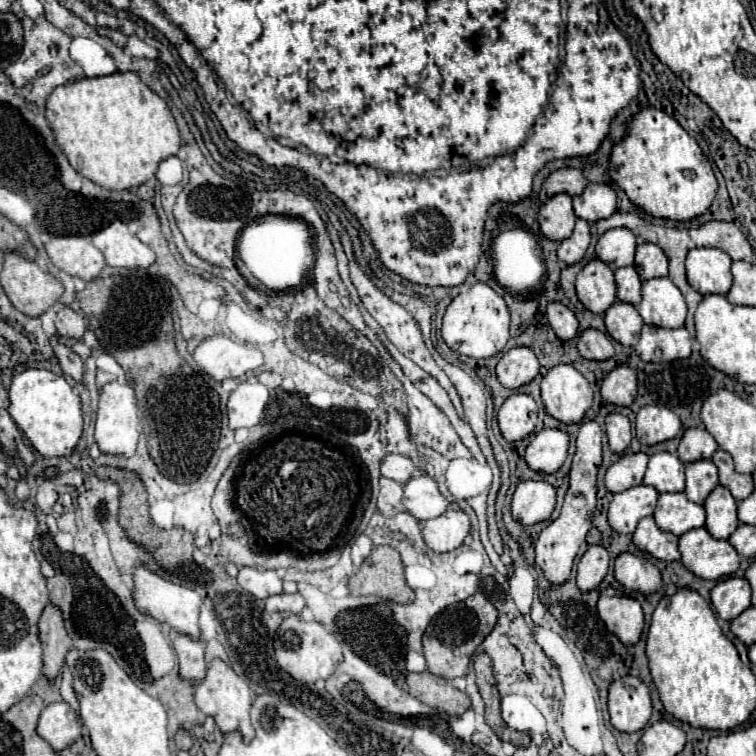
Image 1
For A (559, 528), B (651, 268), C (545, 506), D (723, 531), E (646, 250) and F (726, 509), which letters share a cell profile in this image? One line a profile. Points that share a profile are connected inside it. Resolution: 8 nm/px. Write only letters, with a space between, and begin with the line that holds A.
A
B E
C
D F

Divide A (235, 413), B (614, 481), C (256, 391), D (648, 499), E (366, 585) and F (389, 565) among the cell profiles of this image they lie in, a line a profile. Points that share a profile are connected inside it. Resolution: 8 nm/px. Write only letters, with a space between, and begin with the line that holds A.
A C
B
D
E F

